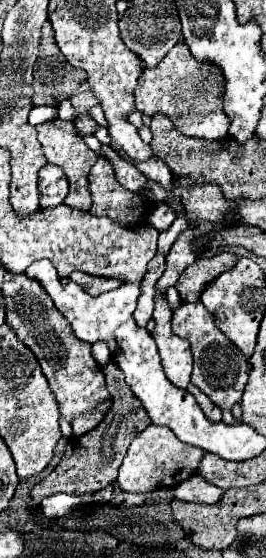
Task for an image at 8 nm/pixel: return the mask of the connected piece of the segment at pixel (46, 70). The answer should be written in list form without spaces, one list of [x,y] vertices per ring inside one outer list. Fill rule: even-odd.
[[[46,20],[42,26],[42,38],[40,38],[40,54],[34,64],[34,106],[60,106],[62,100],[68,100],[78,86],[86,80],[84,70],[78,70],[70,66],[60,52],[52,24]]]

